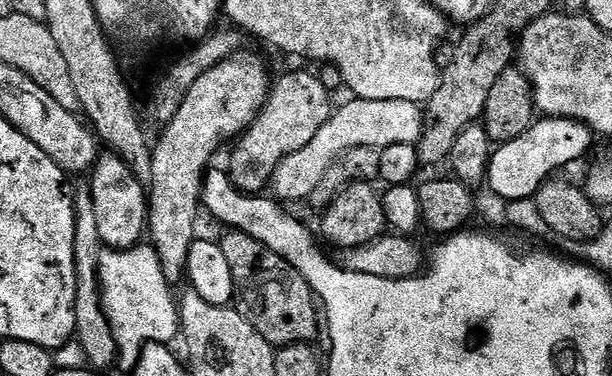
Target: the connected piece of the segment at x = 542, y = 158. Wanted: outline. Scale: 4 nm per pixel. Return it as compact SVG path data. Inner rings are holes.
M544 117L533 122L532 126L526 129L526 133L522 133L522 137L514 137L514 141L499 144L495 148L494 179L496 175L496 184L492 187L493 193L496 195L508 195L507 197L535 196L538 188L543 183L548 182L553 173L559 172L556 170L563 163L572 163L575 159L582 158L591 149L592 139L594 139L593 130L577 120Z

